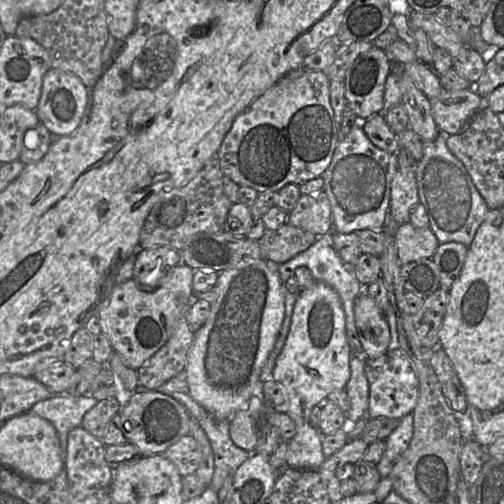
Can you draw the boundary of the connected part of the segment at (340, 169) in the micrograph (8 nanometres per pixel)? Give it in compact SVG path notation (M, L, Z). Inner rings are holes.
M356 118L356 123L350 133L340 140L334 151L332 160L321 178L324 182L323 191L327 195L332 212L333 231L348 234L361 230L383 232L387 224L390 207L391 183L398 169L397 153L391 154L376 147L363 130L362 123Z

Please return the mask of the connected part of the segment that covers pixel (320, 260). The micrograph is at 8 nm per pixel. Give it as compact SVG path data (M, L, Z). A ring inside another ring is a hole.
M330 235L317 236L317 240L307 250L299 253L289 261L280 264L278 266L278 273L282 283L285 283L289 277L294 276L295 270L302 266L310 270L316 282L323 282L338 293L345 314L346 336L352 357L354 354L364 353L358 337L354 317L354 303L358 295L363 291L363 286L354 276L352 268L346 265L334 251L331 246Z

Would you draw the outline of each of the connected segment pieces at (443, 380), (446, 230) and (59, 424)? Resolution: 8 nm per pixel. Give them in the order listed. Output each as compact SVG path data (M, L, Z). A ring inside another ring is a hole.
M441 347L434 351L432 366L440 383L441 391L455 413L467 412L467 401L464 389L452 366L449 357Z
M440 133L434 141L423 142L423 156L416 163L415 175L419 203L426 210L429 228L438 243L458 242L469 248L489 208L465 166L448 149L445 134Z
M52 394L49 398L34 404L29 412L52 423L57 431L61 454L65 462L69 432L82 426L84 415L97 402L98 400L92 395Z

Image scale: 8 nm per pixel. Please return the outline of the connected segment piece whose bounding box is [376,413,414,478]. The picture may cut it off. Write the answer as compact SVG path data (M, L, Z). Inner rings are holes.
M409 413L399 419L399 425L385 439L386 448L376 468L381 478L389 476L393 465L407 449L413 435L413 414Z

